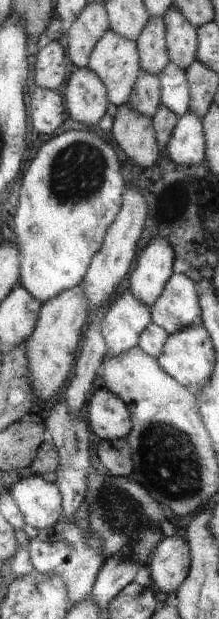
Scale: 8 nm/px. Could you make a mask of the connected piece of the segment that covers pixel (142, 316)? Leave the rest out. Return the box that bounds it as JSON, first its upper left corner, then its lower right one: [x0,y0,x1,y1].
[100,283,153,356]

